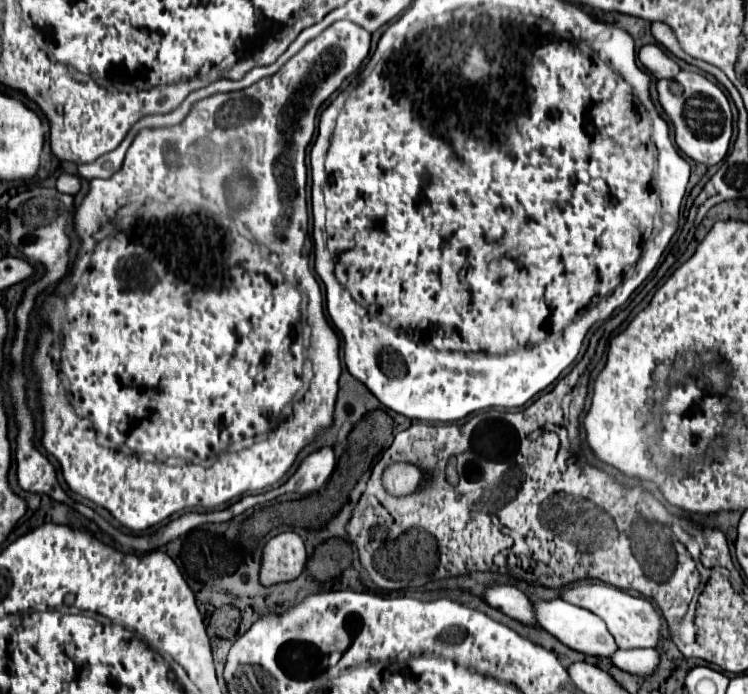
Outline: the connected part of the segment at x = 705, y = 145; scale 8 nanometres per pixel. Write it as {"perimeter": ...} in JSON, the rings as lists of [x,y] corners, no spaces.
{"perimeter":[[[680,71],[678,83],[670,79],[662,79],[656,85],[658,99],[664,109],[664,113],[674,123],[674,137],[676,145],[694,161],[704,165],[716,165],[720,163],[730,145],[732,137],[732,111],[728,105],[726,95],[720,91],[720,87],[712,81],[708,81],[700,73],[692,71]]]}

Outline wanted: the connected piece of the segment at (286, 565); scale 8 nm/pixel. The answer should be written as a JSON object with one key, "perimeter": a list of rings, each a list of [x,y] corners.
{"perimeter":[[[286,531],[272,537],[262,549],[260,585],[270,587],[276,583],[294,581],[306,565],[304,541],[294,533]]]}

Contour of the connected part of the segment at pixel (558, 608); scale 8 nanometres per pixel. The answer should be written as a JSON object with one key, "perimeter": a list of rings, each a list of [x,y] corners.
{"perimeter":[[[552,599],[552,601],[538,601],[534,605],[534,611],[542,629],[546,629],[550,635],[560,639],[564,645],[572,647],[574,651],[580,651],[584,655],[594,655],[594,657],[610,657],[614,655],[614,651],[618,651],[618,645],[610,635],[610,631],[606,629],[606,625],[598,619],[598,615],[586,609],[566,603],[564,599]]]}

